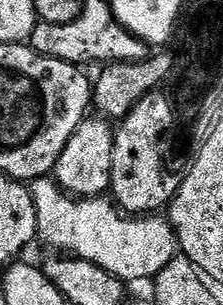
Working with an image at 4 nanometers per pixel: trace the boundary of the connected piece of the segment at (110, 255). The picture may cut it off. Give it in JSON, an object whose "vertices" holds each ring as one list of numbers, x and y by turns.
{"vertices":[[51,177,34,180,30,184,30,189,37,209,38,238,44,239,56,252,89,261,131,285,134,285,138,279,154,280,155,276,161,273,161,269,165,269,165,265,169,265,169,261,173,261,177,257,175,230,171,228,170,222,166,218,132,217,121,211,107,197,94,199,72,197]]}

